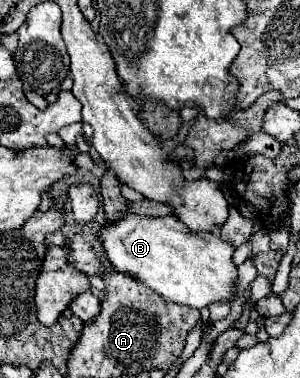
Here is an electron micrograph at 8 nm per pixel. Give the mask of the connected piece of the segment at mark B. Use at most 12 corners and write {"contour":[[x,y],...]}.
{"contour":[[178,217],[100,227],[110,263],[166,301],[236,295],[234,245]]}

